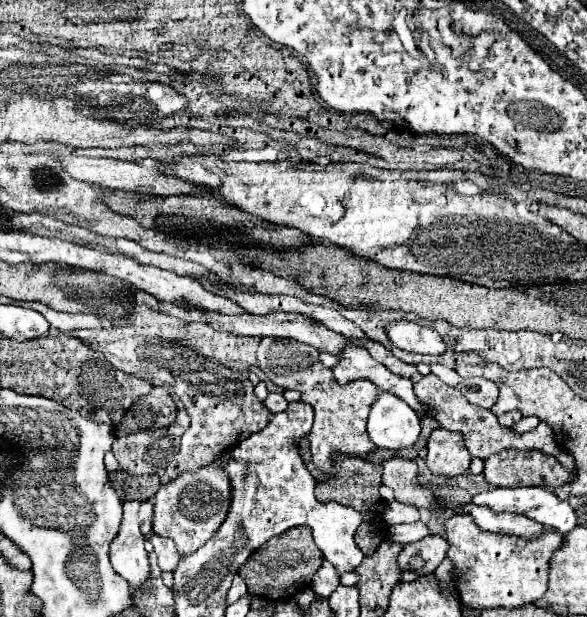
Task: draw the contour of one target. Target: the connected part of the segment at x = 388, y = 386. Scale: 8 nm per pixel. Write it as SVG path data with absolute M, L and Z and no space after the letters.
M347 344L347 348L339 356L339 364L333 368L333 372L335 372L335 378L339 380L339 384L347 384L357 378L371 380L381 390L391 392L397 398L401 398L403 402L407 402L419 416L427 414L427 408L423 408L423 404L419 402L419 398L413 392L413 382L391 374L387 368L383 368L383 364L373 360L369 356L369 352L359 346Z

